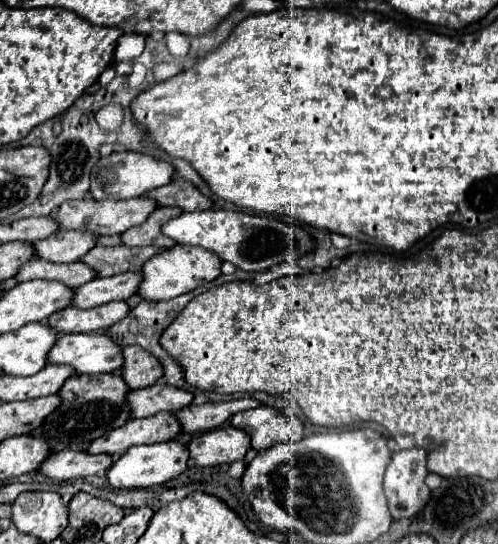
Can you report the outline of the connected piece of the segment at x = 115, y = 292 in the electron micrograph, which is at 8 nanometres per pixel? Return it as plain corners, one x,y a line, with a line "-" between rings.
127,271
113,277
97,277
89,281
87,285
81,285
75,289
73,305
79,309
99,307
109,301
117,299
129,299
137,293
137,285
141,283
141,271

